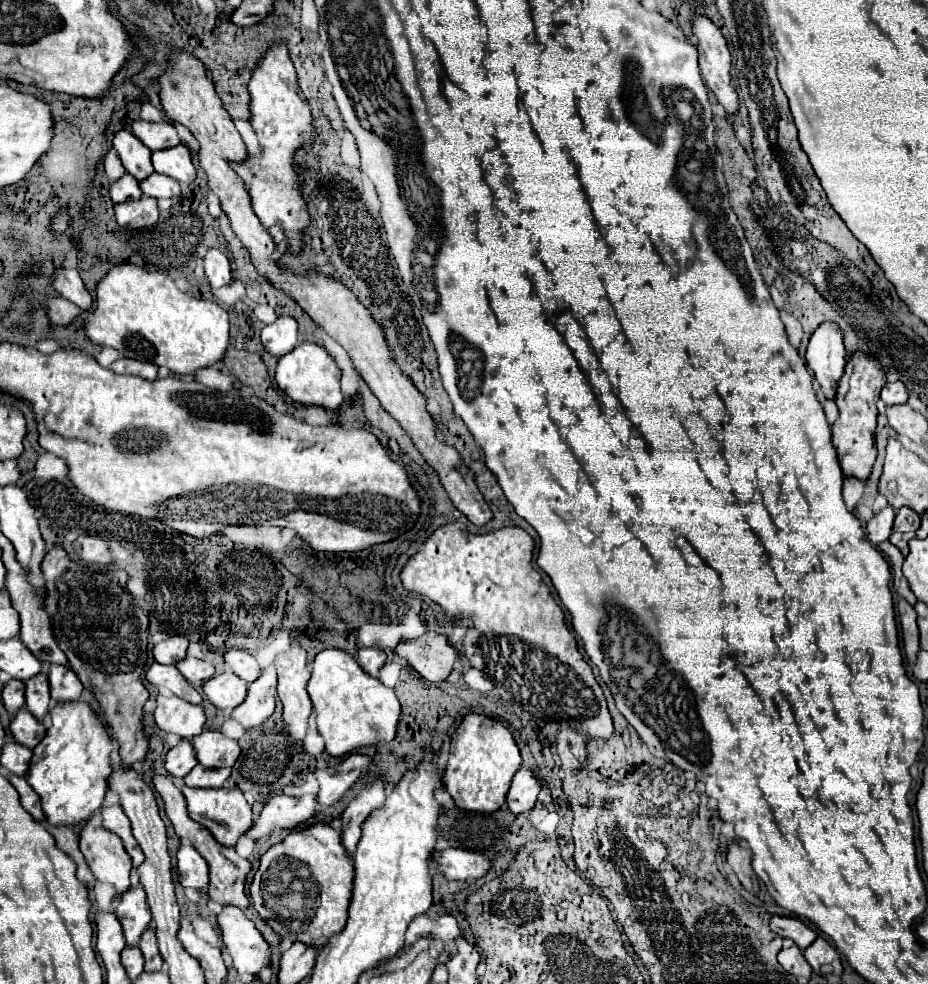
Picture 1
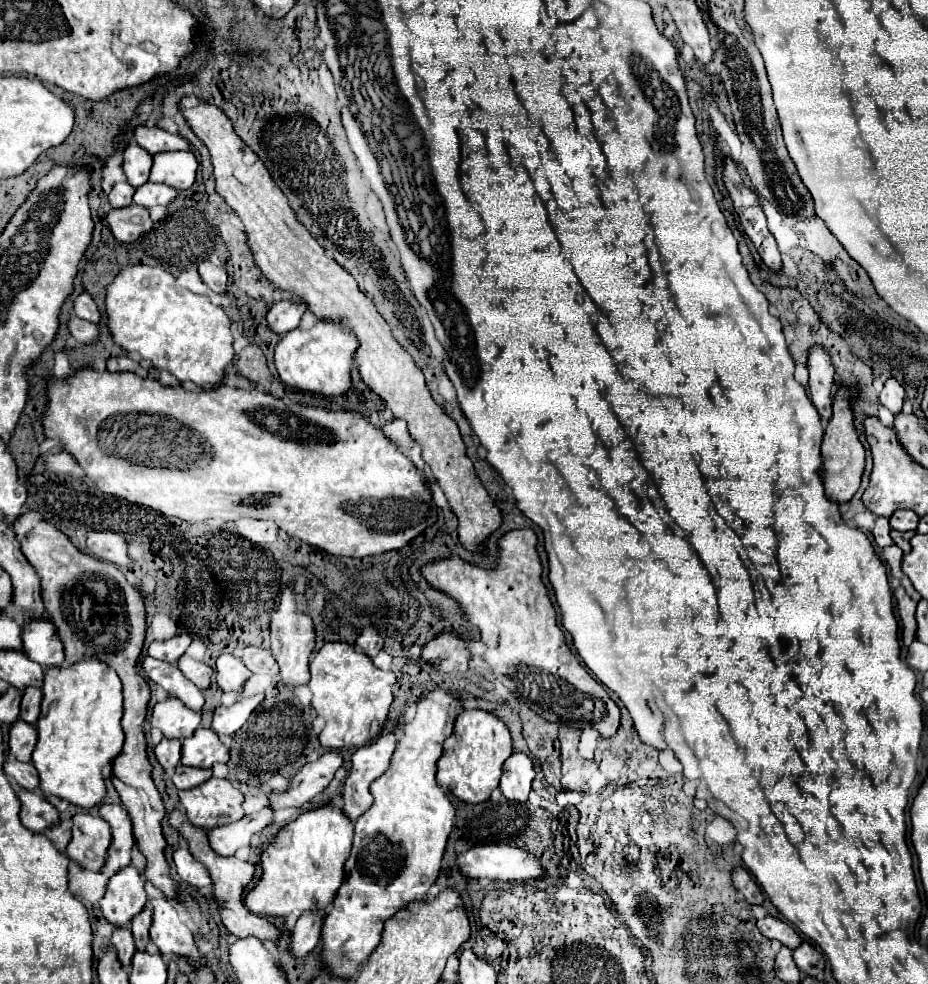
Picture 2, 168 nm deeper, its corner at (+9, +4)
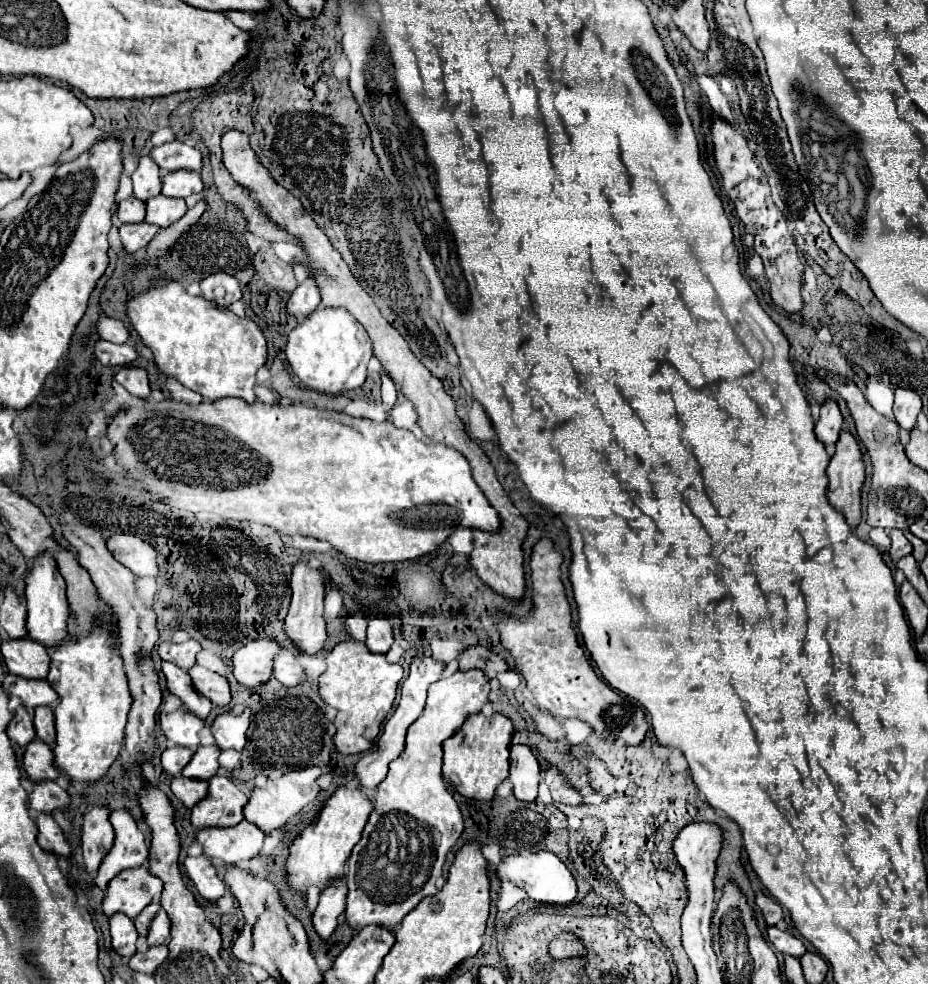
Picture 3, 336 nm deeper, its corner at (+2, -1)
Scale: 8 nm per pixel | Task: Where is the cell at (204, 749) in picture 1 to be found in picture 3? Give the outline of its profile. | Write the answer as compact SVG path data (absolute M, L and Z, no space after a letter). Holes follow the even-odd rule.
M215 744L197 748L191 762L183 768L181 774L185 778L193 778L193 780L209 780L209 778L213 778L217 768L219 768L219 762L217 762L219 754L221 754L221 750Z

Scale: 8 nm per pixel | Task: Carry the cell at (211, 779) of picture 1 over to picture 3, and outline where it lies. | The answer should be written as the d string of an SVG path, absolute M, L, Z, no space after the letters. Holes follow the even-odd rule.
M175 776L171 782L173 794L185 804L185 808L193 808L207 796L207 782L205 780L189 780L185 776Z

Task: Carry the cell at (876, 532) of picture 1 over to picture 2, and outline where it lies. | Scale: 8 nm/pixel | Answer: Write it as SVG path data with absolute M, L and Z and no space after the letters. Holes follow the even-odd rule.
M878 517L876 519L876 525L872 529L872 537L876 541L878 547L888 547L892 545L892 539L890 539L890 525L888 525L888 519L886 517Z

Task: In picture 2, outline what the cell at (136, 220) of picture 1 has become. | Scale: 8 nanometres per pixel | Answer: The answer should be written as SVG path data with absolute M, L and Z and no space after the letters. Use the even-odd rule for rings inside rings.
M134 203L128 207L110 209L106 221L110 225L112 235L122 243L130 243L138 239L142 233L152 229L152 219L148 215L148 209Z

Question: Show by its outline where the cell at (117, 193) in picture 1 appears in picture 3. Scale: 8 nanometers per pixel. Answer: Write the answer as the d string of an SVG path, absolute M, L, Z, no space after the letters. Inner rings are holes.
M131 196L127 200L121 200L117 204L117 218L123 224L143 222L143 218L145 218L145 202L139 202L135 196Z

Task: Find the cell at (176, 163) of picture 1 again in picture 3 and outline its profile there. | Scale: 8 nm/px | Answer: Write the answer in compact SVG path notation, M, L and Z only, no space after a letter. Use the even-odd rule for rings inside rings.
M179 170L163 178L163 196L169 196L169 198L187 198L191 194L199 194L201 190L203 190L201 174Z

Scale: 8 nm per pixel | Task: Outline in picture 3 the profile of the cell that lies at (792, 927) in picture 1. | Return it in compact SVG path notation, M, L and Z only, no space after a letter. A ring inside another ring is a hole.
M771 926L771 928L767 930L767 936L769 936L769 942L771 942L779 952L783 952L783 954L789 954L789 956L795 956L795 958L799 958L799 956L805 954L803 942L801 942L799 938L795 938L793 934L779 930L777 926Z

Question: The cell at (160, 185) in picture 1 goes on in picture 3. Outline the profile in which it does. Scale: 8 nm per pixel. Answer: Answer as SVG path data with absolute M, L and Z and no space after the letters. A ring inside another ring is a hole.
M163 194L147 200L147 216L145 222L155 224L159 228L167 228L177 222L187 212L185 200L179 198L163 198Z

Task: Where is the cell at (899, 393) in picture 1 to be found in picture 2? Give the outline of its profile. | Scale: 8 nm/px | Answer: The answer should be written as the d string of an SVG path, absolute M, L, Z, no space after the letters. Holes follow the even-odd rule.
M888 379L884 383L884 389L880 393L880 403L890 409L894 415L902 411L902 403L904 403L904 389L896 379Z

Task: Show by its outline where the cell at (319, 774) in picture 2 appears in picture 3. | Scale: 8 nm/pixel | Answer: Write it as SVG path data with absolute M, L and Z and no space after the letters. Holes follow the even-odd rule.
M313 766L313 768L305 768L305 770L293 770L293 772L283 774L281 778L269 780L267 786L263 786L263 788L253 788L253 792L249 796L249 802L243 808L245 820L249 820L251 824L261 828L265 834L269 834L275 828L285 826L291 816L301 812L307 804L311 804L317 798L315 780L317 780L317 776L321 776L325 772L329 772L329 766L325 766L325 768Z

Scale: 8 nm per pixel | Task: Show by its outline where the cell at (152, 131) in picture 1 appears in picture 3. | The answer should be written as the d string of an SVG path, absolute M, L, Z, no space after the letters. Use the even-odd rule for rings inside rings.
M179 140L153 148L151 158L161 168L161 174L169 174L175 170L193 170L193 172L201 170L201 152Z

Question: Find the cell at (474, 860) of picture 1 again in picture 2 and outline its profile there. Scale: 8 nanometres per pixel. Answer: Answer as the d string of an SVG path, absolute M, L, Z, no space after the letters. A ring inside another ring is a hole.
M512 845L470 847L464 853L458 853L456 863L458 863L460 873L470 879L484 877L490 881L528 881L528 879L538 879L544 873L540 861L534 855L530 855L518 847L512 847Z

